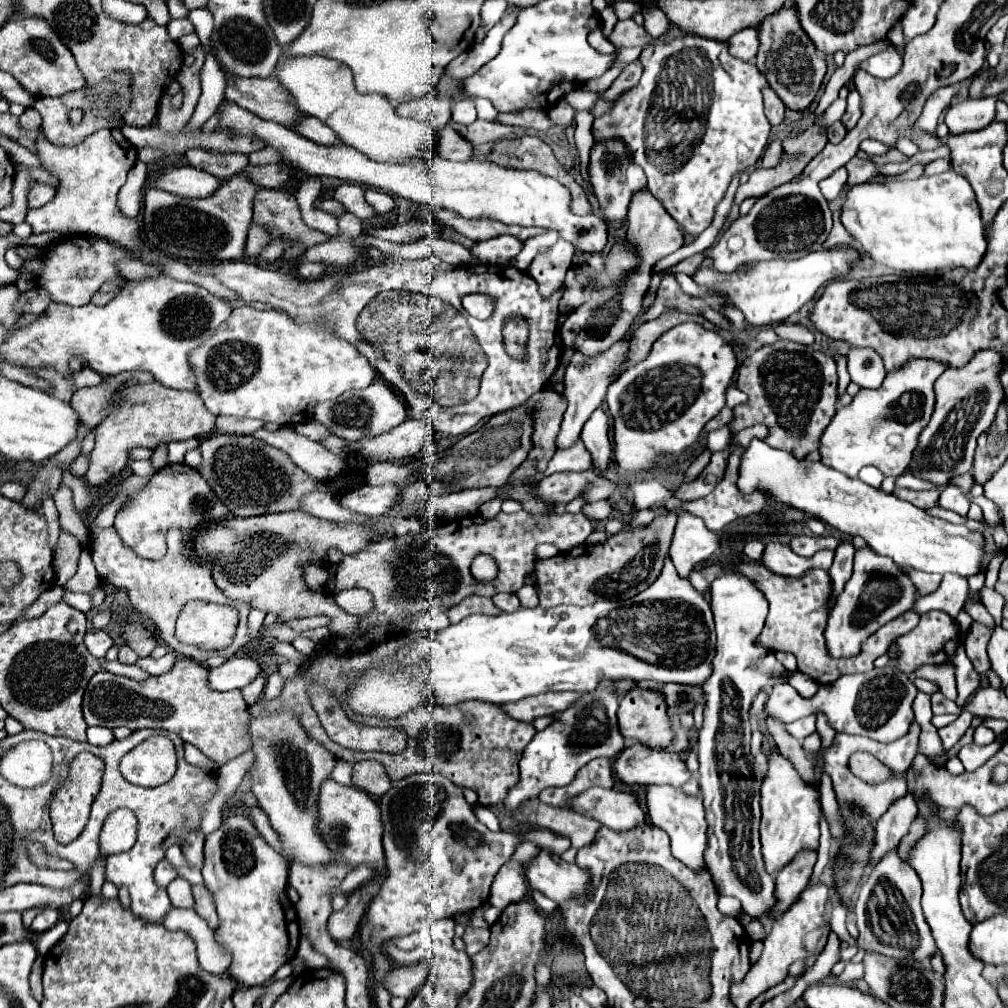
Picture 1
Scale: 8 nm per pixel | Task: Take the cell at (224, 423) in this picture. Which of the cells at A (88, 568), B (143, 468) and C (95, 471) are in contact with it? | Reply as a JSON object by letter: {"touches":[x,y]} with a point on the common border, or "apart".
{"A":"apart","B":"apart","C":{"touches":[214,423]}}

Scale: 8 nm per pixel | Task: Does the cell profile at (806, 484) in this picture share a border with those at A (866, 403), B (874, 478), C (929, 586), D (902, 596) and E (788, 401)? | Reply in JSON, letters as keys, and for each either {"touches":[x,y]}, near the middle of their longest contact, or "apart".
{"A":{"touches":[837,470]},"B":{"touches":[868,483]},"C":{"touches":[921,570]},"D":{"touches":[884,556]},"E":{"touches":[784,450]}}

